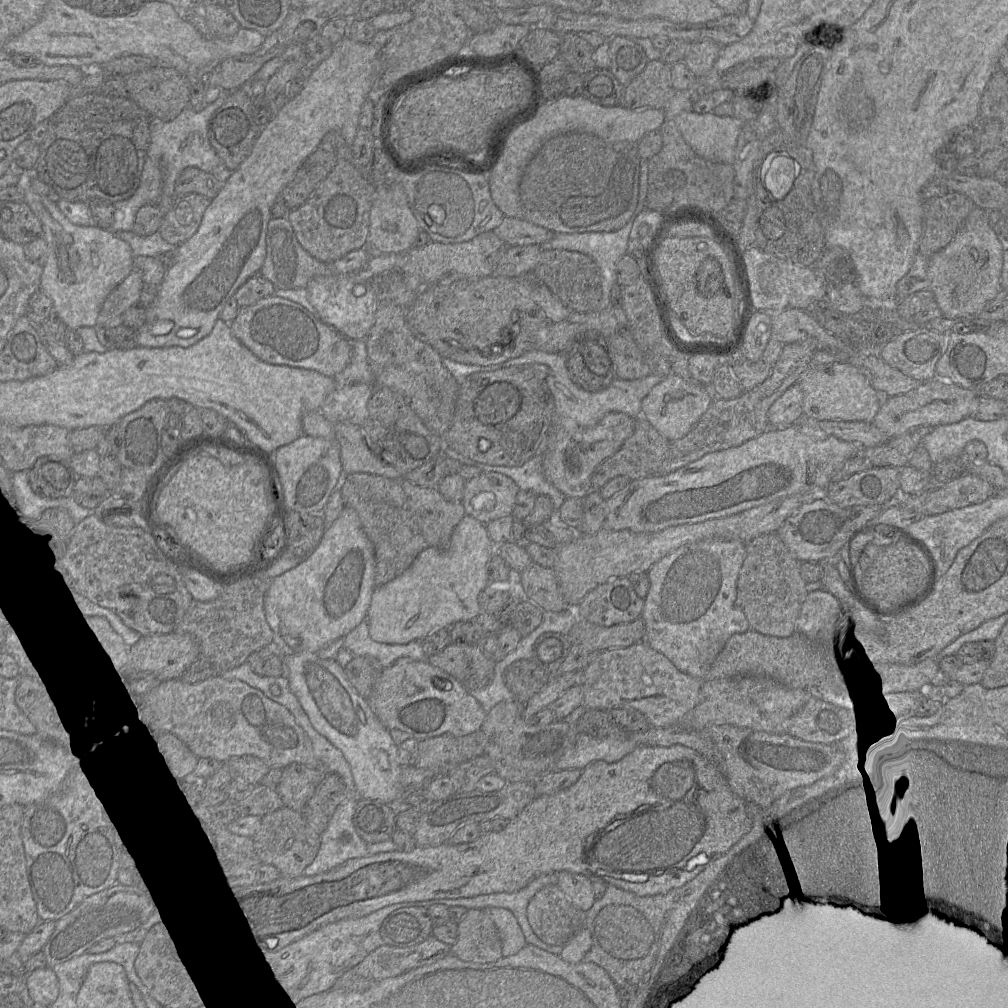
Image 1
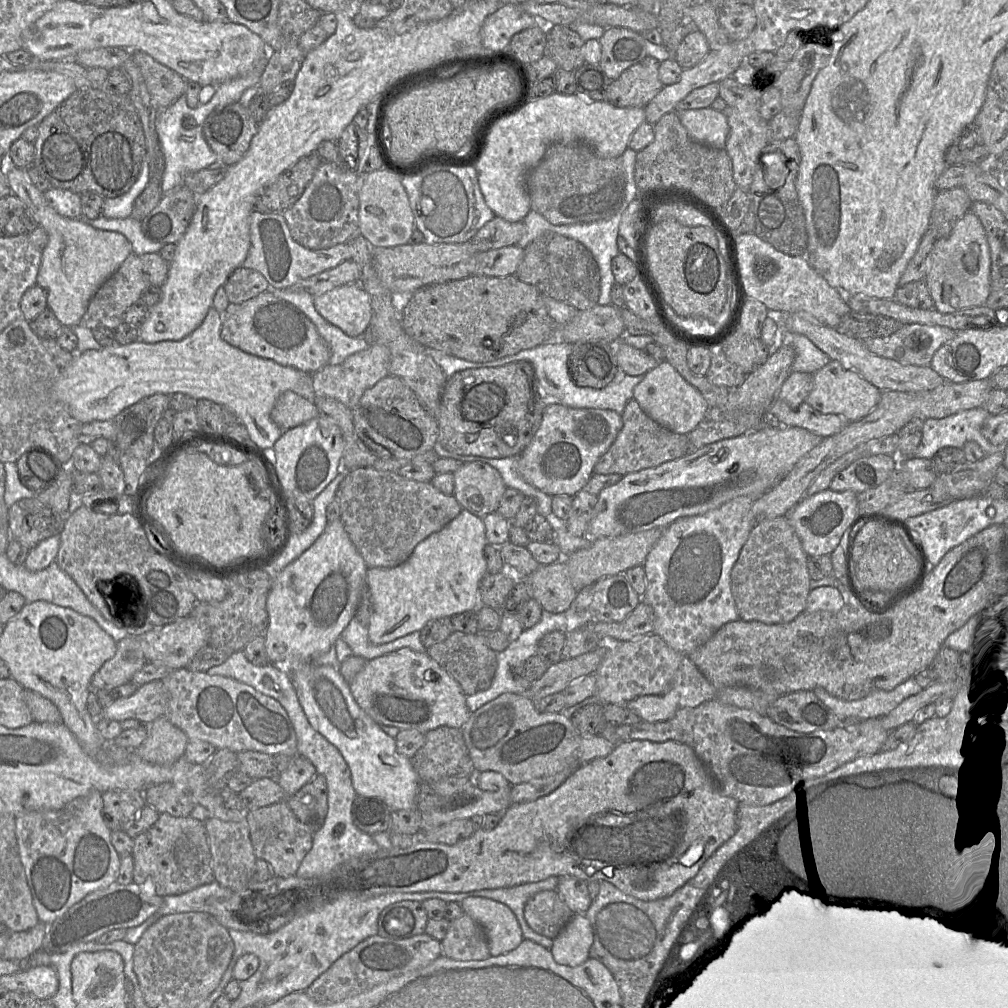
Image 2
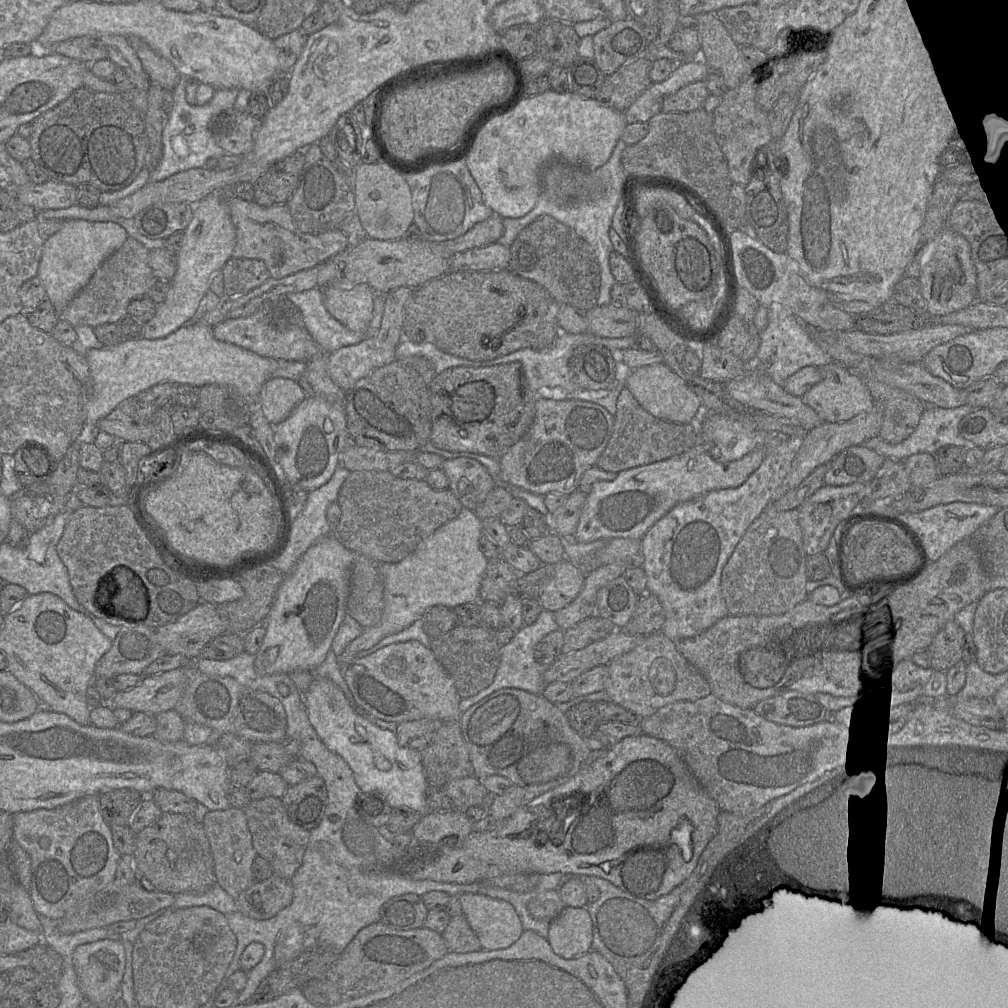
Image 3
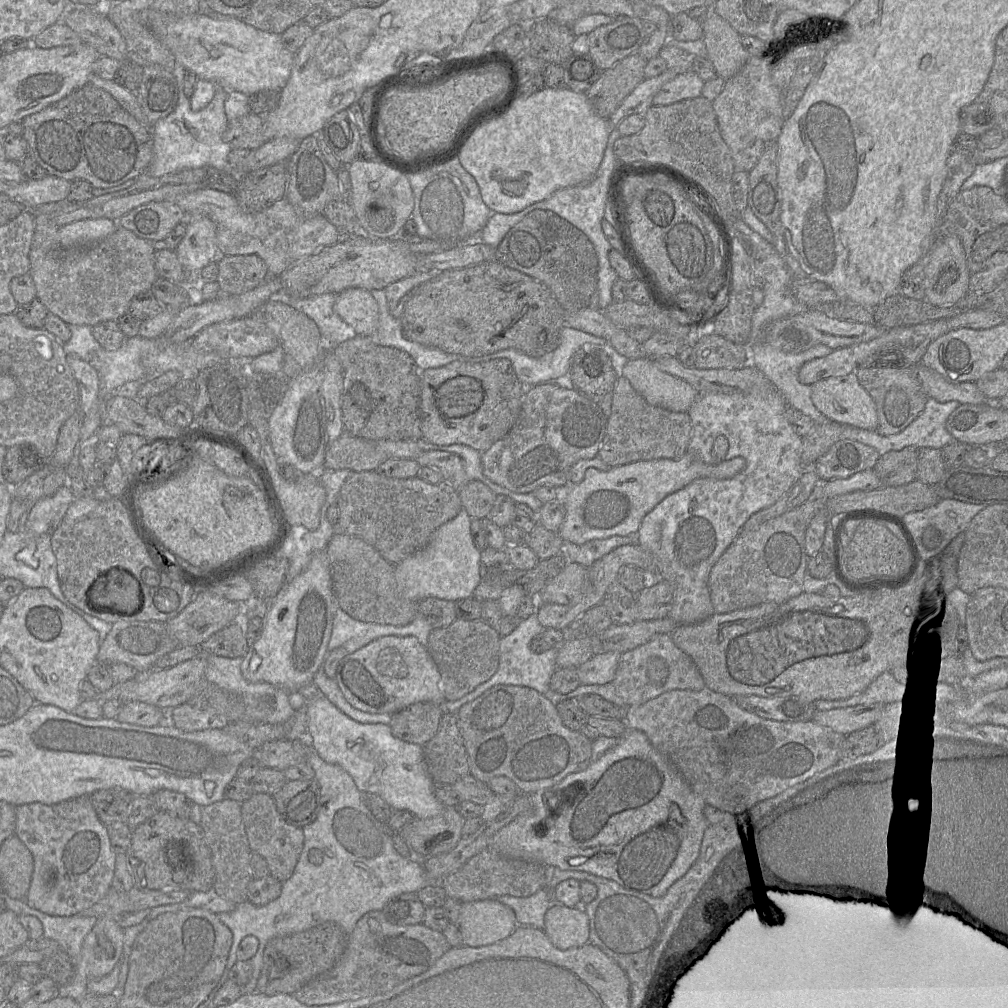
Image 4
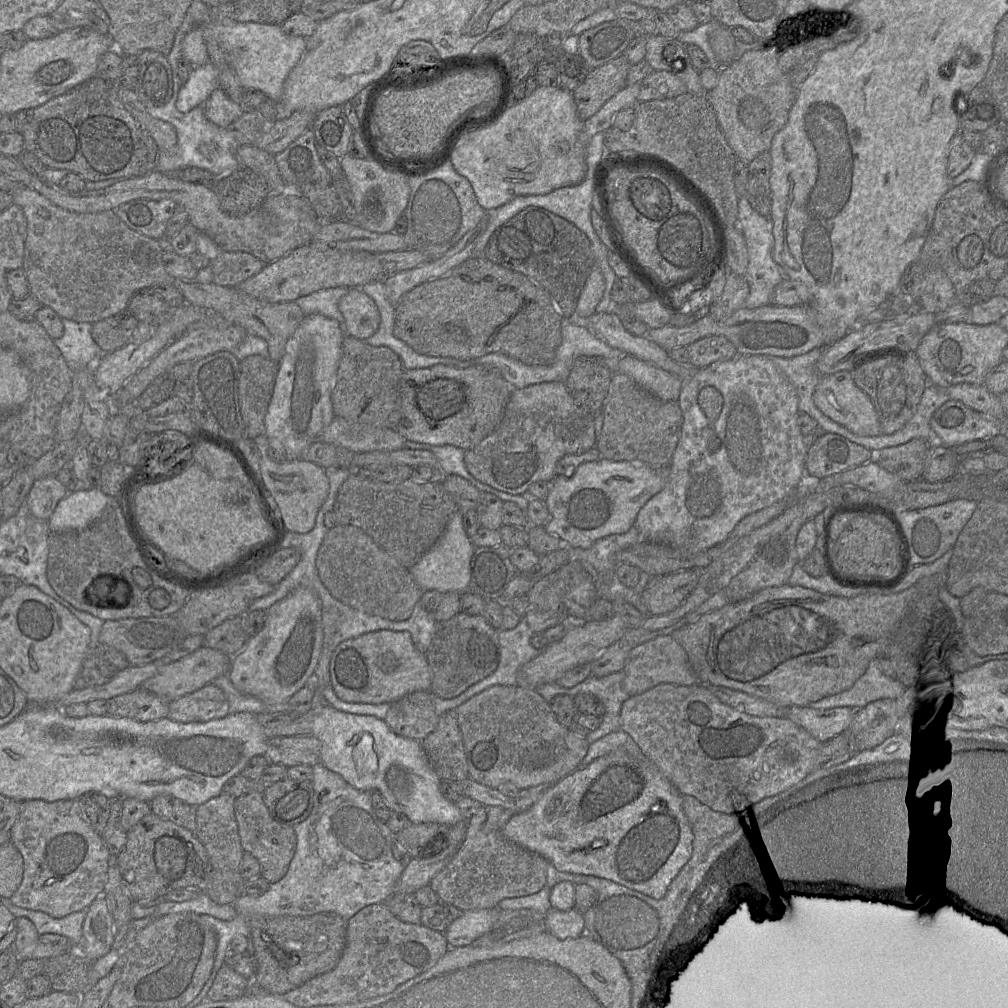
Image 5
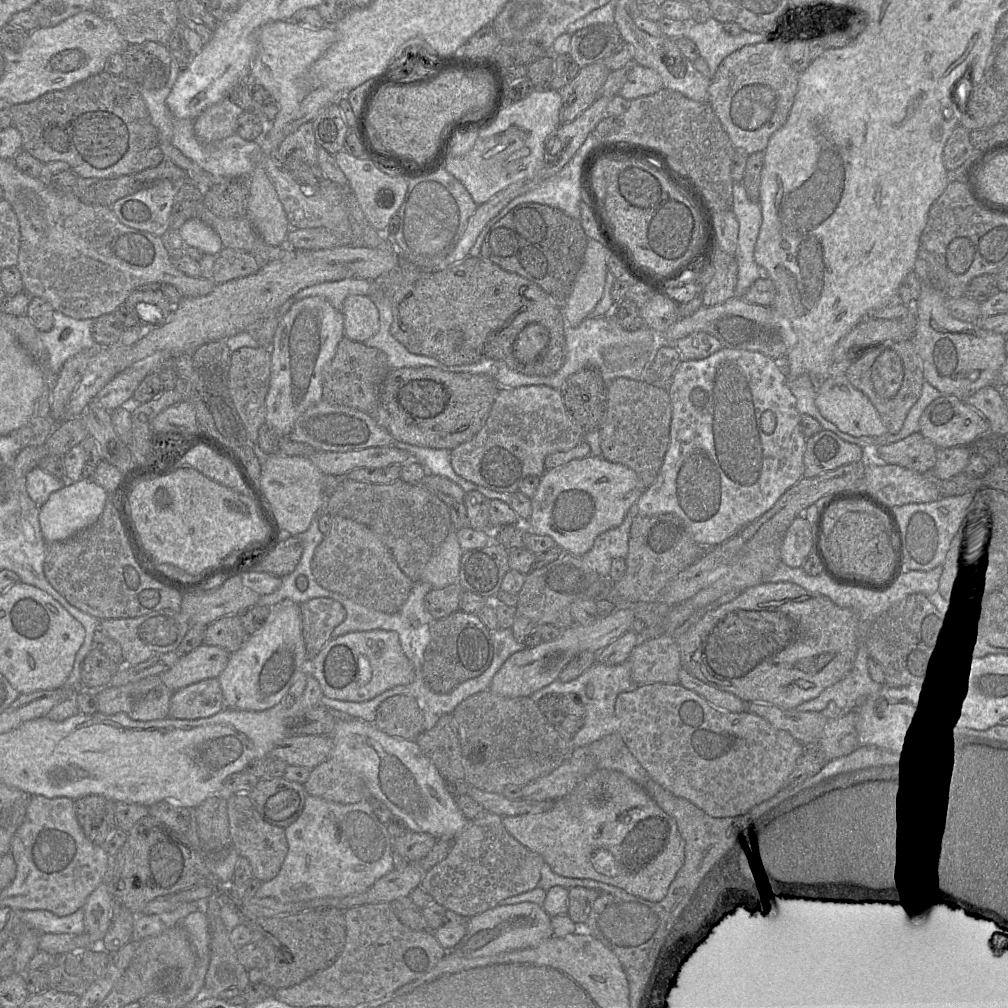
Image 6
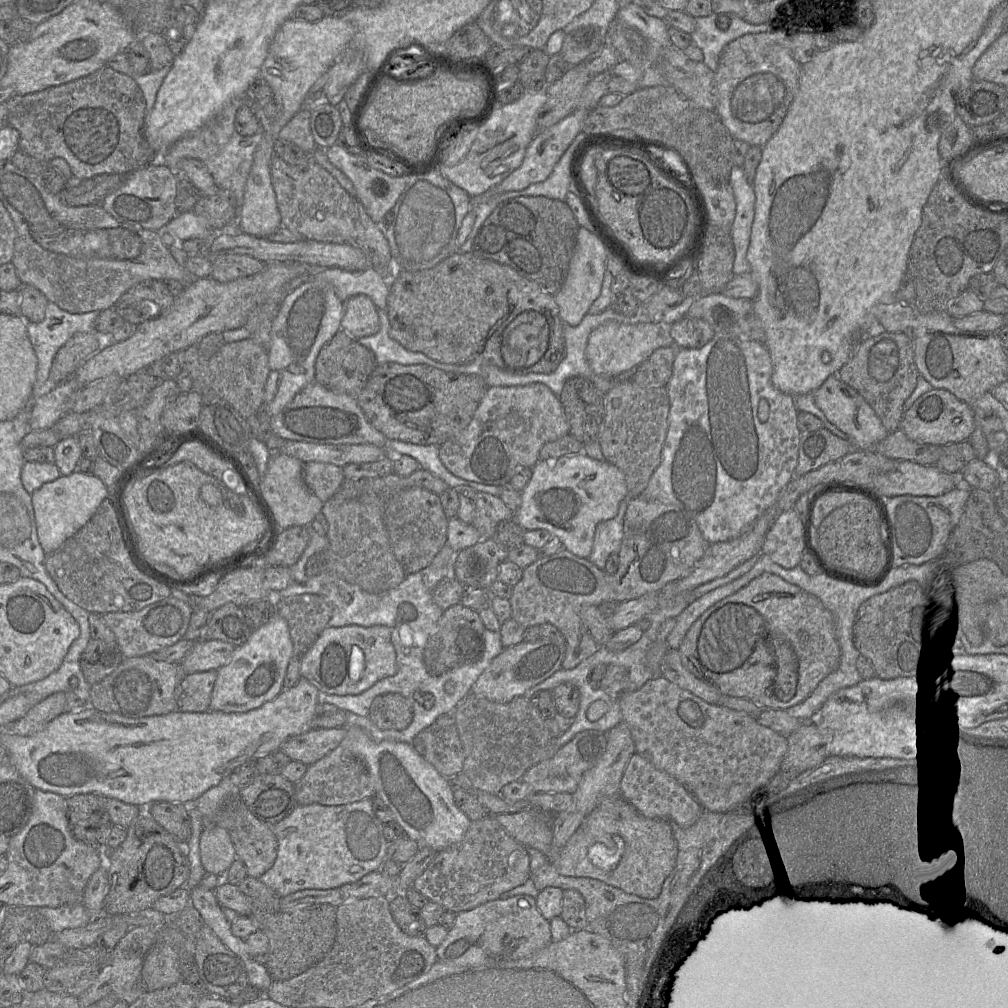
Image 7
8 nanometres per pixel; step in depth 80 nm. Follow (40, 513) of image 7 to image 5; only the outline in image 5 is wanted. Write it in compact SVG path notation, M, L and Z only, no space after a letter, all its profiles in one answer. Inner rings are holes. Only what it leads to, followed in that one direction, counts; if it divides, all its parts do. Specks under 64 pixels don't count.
M100 487L70 491L58 502L47 521L50 533L86 527L103 512L109 499Z

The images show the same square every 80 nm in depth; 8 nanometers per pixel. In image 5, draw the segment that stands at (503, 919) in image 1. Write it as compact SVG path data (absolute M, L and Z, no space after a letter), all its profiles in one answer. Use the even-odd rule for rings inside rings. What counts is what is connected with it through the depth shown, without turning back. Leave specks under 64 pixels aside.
M497 908L462 911L444 931L448 945L454 948L473 944L477 938L492 930L498 916Z

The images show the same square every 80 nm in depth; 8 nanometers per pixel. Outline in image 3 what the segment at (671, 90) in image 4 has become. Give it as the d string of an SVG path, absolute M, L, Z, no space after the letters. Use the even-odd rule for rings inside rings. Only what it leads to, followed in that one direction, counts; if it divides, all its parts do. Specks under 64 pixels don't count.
M706 81L688 84L665 98L663 112L692 112L701 108L710 94Z

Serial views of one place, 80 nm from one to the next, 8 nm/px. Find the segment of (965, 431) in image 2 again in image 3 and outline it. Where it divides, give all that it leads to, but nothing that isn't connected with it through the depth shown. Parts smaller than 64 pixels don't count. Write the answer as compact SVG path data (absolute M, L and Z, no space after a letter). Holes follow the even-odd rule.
M967 403L954 408L943 408L927 405L927 408L923 413L917 428L904 441L897 444L892 444L886 442L879 436L876 436L865 441L865 443L862 445L873 449L885 458L892 458L896 460L905 460L906 458L918 453L930 453L935 455L938 449L947 445L956 445L963 448L973 447L973 443L963 437L960 433L959 424L965 416L977 408L981 407L972 407Z

